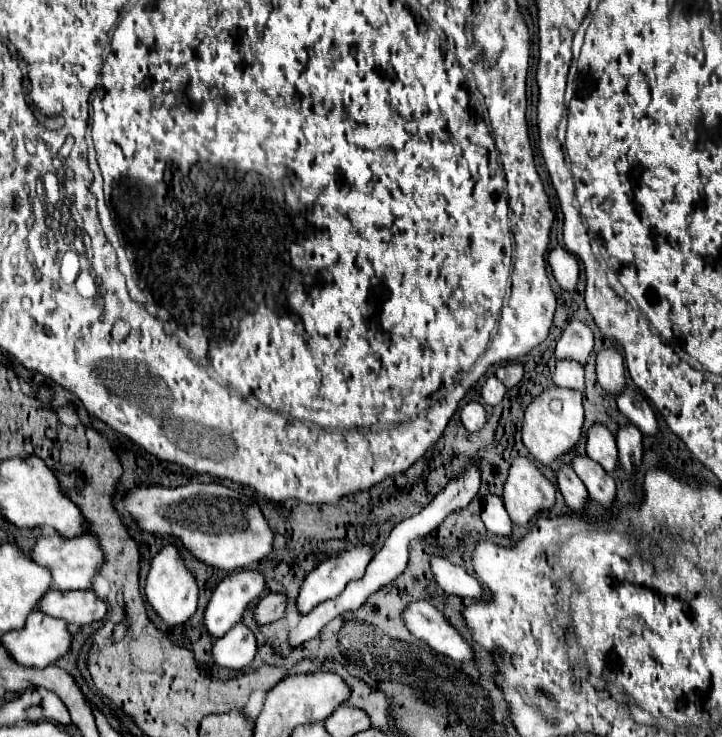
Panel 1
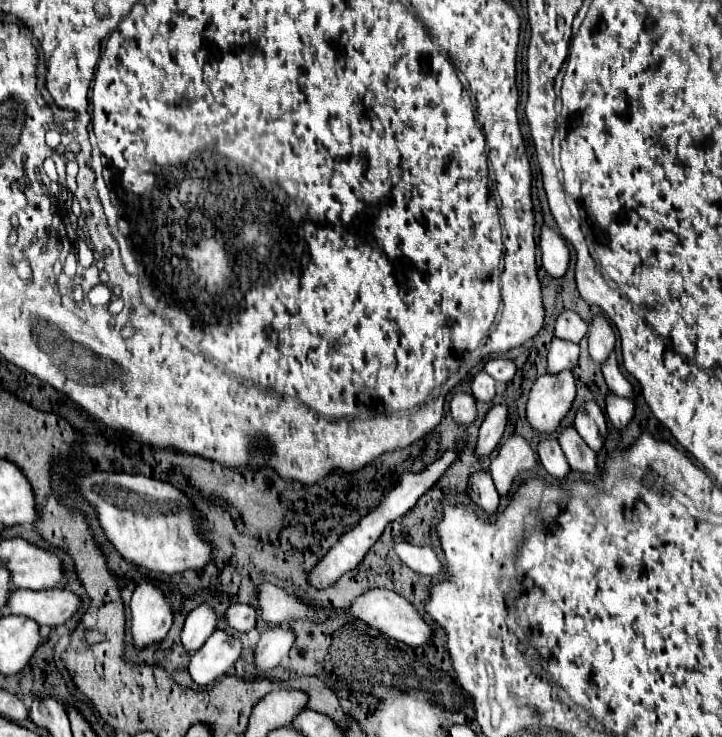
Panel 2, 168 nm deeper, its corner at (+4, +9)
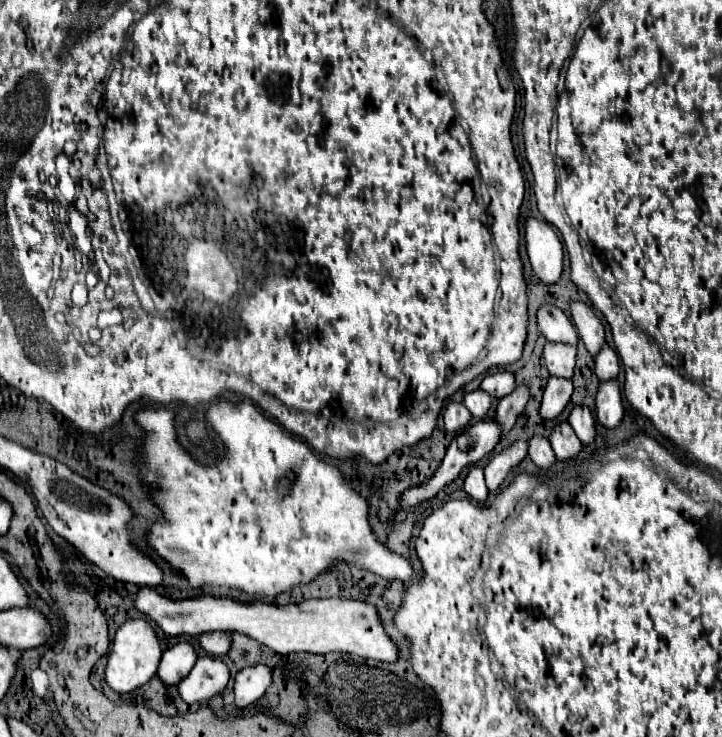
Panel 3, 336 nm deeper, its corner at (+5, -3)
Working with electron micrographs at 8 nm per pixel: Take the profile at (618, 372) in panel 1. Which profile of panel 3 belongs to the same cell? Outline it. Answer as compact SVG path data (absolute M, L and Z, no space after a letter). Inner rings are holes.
M572 302L570 310L572 310L572 324L578 330L580 340L586 344L586 350L590 352L590 356L596 358L598 352L602 350L604 342L606 342L604 326L602 326L600 318L584 302Z

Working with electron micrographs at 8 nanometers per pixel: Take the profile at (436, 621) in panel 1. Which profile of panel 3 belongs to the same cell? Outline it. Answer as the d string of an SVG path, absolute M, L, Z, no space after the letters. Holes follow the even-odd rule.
M140 588L136 596L136 608L148 614L168 636L198 636L214 630L244 632L246 636L258 640L274 652L312 652L328 654L334 650L350 652L362 658L372 658L380 662L396 662L398 646L386 634L380 614L374 604L362 600L342 600L342 598L320 598L302 600L300 604L274 604L264 600L238 602L232 598L216 598L208 594L198 594L186 600L170 600L160 596L154 588Z

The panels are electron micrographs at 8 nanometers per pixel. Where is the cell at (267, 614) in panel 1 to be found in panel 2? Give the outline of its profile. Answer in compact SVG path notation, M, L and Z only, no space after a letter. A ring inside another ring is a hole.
M231 604L225 612L225 622L237 632L249 632L255 628L255 608L247 604Z

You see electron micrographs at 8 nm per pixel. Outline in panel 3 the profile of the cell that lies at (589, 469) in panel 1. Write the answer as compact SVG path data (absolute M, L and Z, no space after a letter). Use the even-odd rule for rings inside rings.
M566 422L554 426L554 430L550 434L550 444L552 444L552 450L554 450L554 454L556 454L556 458L560 462L576 458L578 452L582 450L580 440L576 438L574 430L570 428L570 424L566 424Z

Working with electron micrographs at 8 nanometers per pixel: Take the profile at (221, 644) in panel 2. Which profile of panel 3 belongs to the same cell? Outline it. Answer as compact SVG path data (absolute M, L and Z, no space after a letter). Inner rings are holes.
M200 656L186 678L178 684L180 696L186 704L204 702L220 694L230 680L228 666L212 656Z

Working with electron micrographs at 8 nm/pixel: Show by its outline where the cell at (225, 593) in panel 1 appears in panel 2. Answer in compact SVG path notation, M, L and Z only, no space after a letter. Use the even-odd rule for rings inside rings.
M201 604L197 610L189 612L185 626L181 630L181 644L185 652L193 654L195 650L199 650L205 644L205 640L215 632L215 626L217 616L207 604Z

